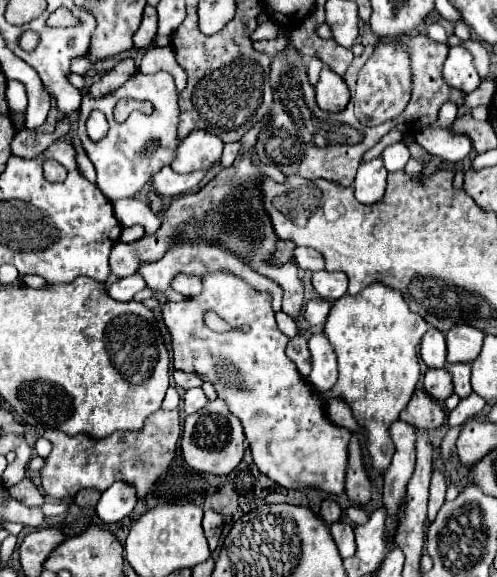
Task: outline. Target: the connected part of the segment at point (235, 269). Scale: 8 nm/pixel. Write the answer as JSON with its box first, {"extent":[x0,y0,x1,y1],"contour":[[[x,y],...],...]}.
{"extent":[138,241,282,311],"contour":[[[178,241],[178,243],[172,243],[172,245],[168,247],[168,253],[166,253],[160,261],[144,263],[142,269],[138,269],[138,273],[142,275],[142,279],[146,281],[146,285],[148,285],[152,291],[162,293],[166,287],[170,287],[170,281],[172,281],[172,277],[174,277],[176,273],[202,275],[202,273],[210,273],[210,271],[218,271],[218,269],[232,271],[234,275],[246,279],[246,283],[250,283],[254,289],[272,293],[272,307],[274,307],[274,311],[280,309],[280,305],[282,305],[282,287],[278,287],[278,283],[274,283],[272,279],[262,277],[262,275],[256,273],[252,267],[248,267],[244,261],[240,261],[236,255],[232,255],[232,253],[228,253],[228,251],[224,251],[222,247],[216,247],[216,245],[194,243],[194,241]]]}

